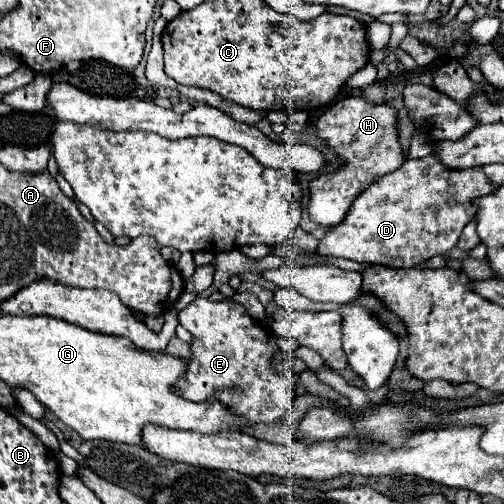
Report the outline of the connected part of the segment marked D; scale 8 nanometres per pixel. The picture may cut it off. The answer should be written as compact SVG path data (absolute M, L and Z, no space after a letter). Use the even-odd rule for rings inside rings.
M434 154L406 160L396 172L378 178L354 200L346 218L330 228L316 252L390 268L412 268L436 254L452 250L462 228L476 214L472 200L490 192L494 192L494 184L490 184L480 168L454 172L440 164Z

